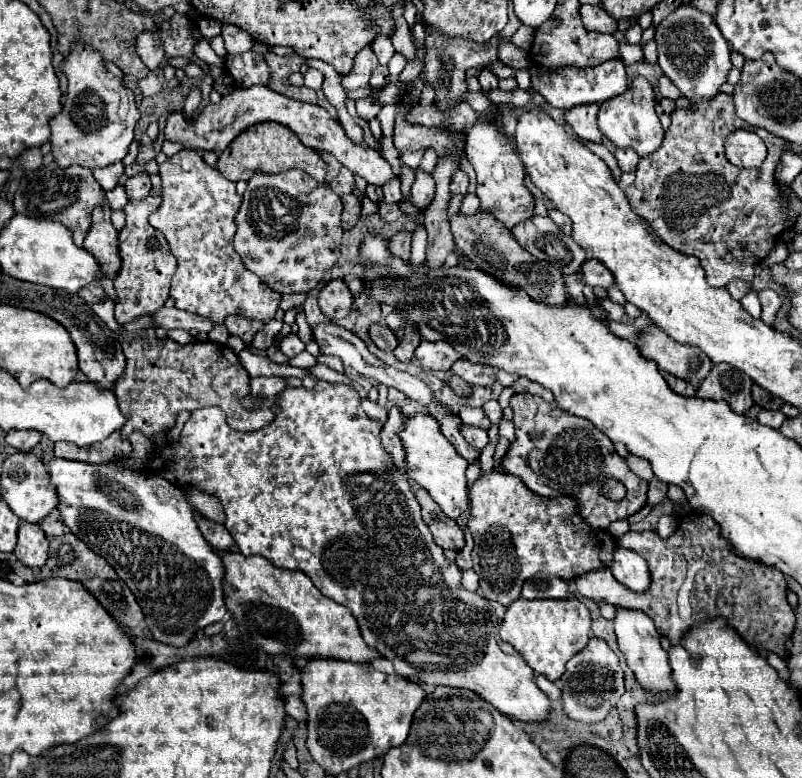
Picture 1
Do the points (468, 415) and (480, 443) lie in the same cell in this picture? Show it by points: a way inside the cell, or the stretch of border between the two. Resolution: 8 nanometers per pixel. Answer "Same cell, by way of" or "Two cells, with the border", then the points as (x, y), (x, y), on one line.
Two cells, with the border (462, 423), (465, 423), (466, 425), (473, 425), (476, 427), (488, 429)

